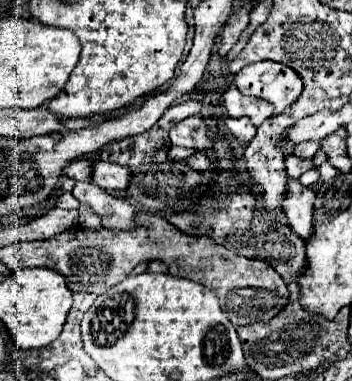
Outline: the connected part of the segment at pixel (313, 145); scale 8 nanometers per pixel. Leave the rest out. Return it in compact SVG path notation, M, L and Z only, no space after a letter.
M305 142L305 144L297 144L293 154L299 158L305 158L305 160L311 160L317 150L319 150L319 142Z

